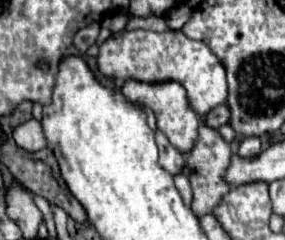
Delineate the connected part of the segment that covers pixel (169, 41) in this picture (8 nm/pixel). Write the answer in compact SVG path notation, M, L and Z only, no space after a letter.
M132 29L112 33L98 53L98 69L102 75L114 81L114 91L120 93L122 85L130 79L142 83L166 83L176 81L186 89L190 109L198 115L208 113L216 105L226 103L226 73L218 57L202 41L188 39L182 31L146 31Z

